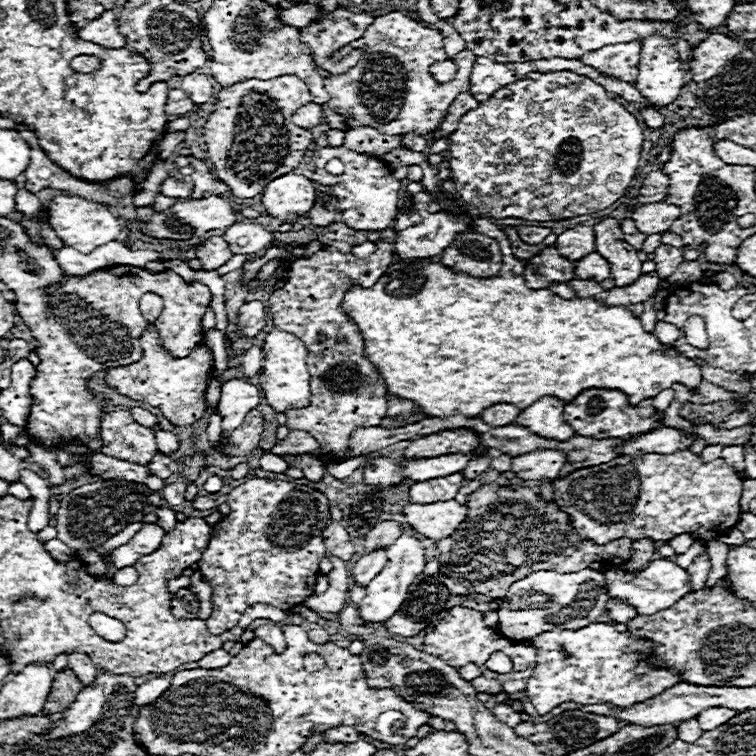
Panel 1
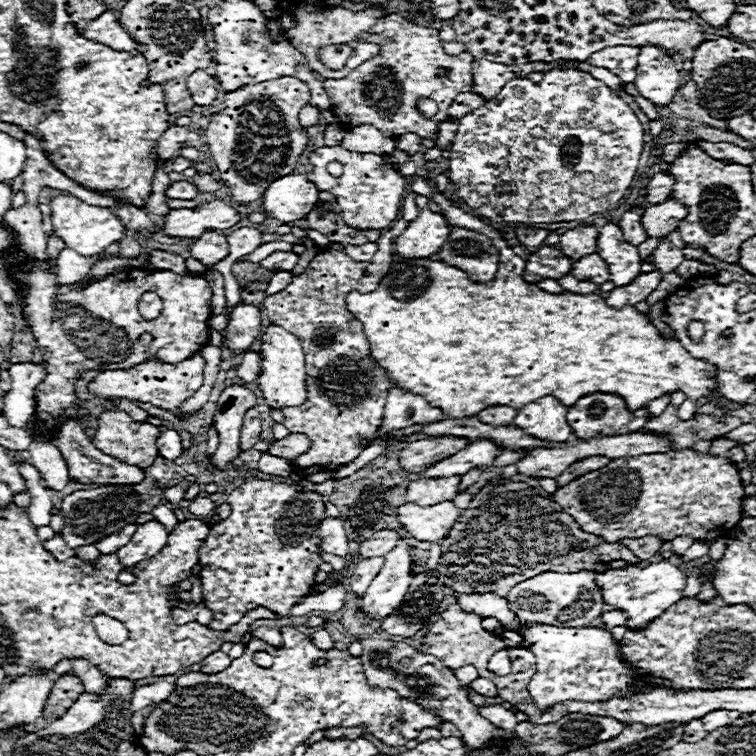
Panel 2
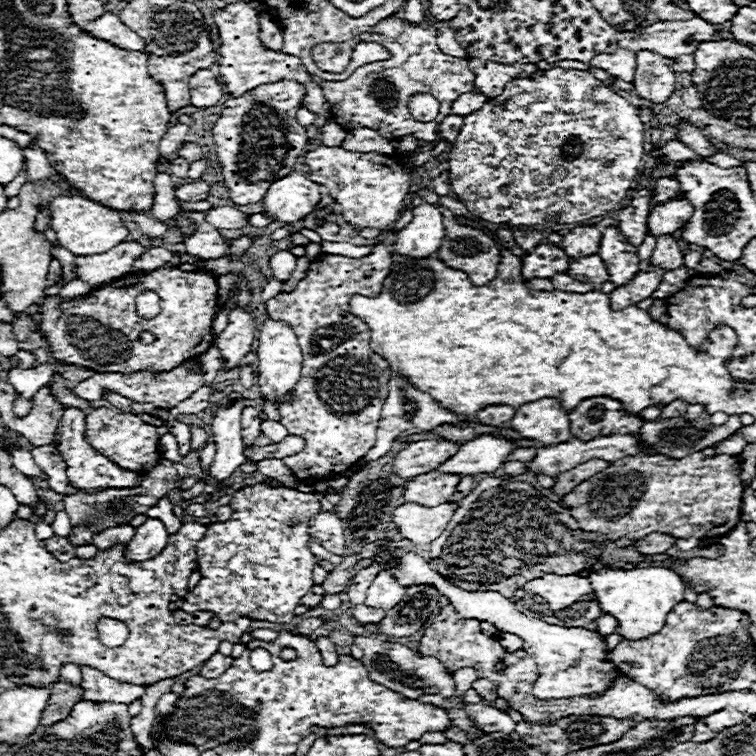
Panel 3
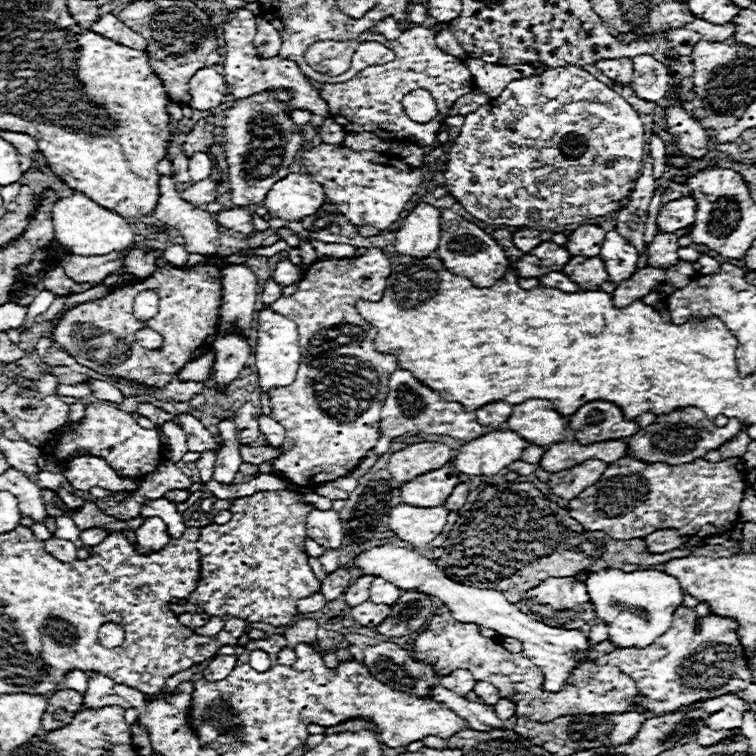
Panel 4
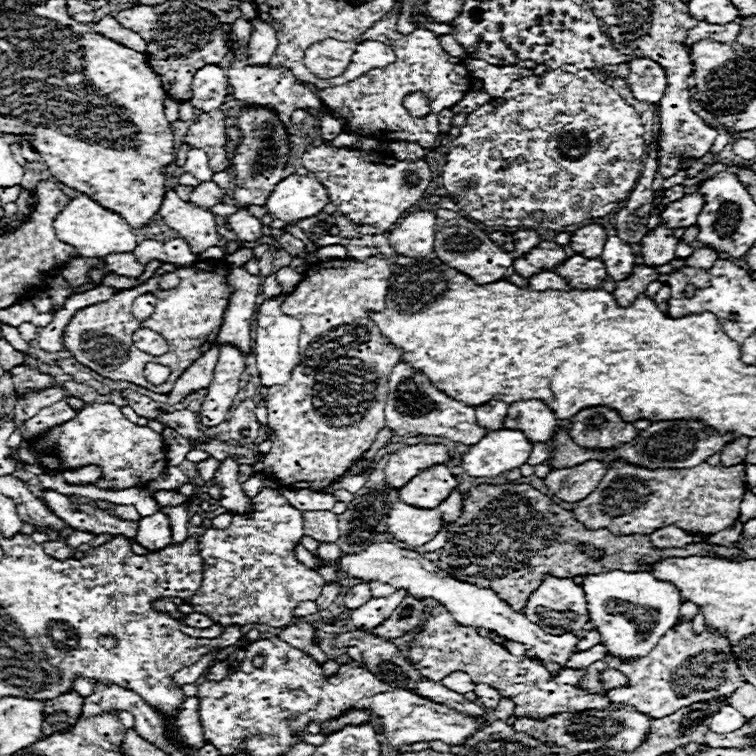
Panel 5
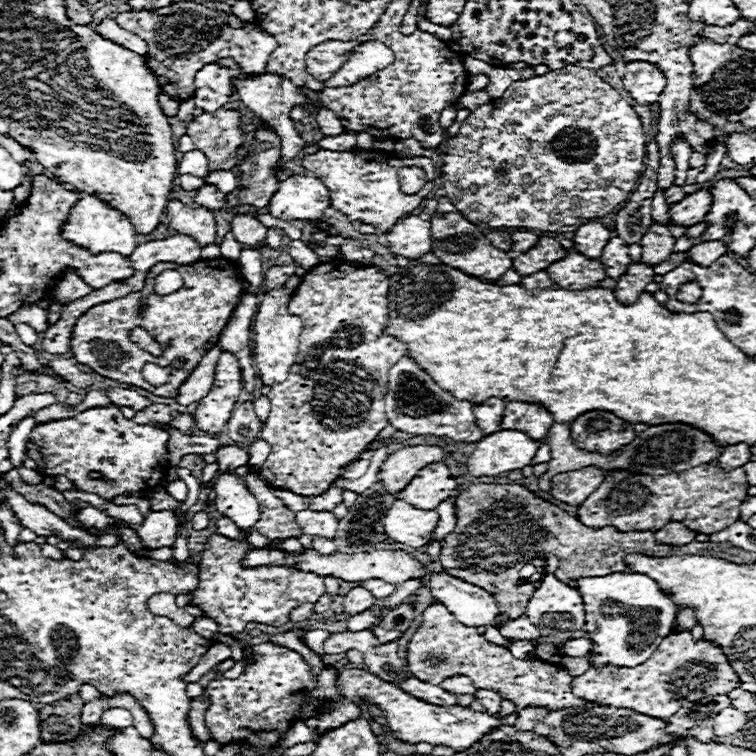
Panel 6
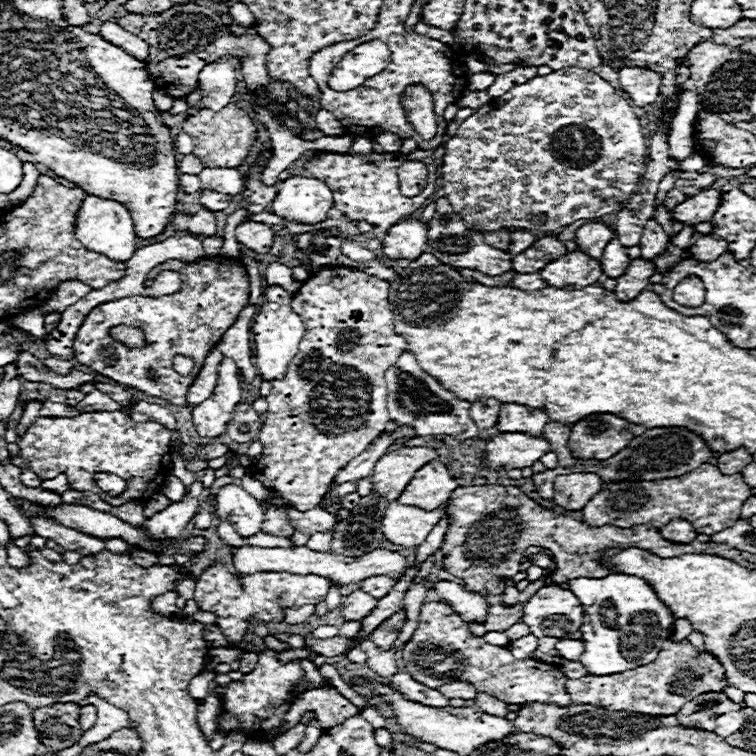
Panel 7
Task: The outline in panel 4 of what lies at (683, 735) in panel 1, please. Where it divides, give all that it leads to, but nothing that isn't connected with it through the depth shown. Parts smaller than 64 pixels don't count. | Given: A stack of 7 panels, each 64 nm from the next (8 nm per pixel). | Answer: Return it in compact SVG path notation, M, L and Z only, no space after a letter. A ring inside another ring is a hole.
M702 728L696 742L700 742L702 746L716 746L716 744L720 744L720 742L724 742L726 738L732 738L732 736L734 736L734 732L714 732L710 728Z

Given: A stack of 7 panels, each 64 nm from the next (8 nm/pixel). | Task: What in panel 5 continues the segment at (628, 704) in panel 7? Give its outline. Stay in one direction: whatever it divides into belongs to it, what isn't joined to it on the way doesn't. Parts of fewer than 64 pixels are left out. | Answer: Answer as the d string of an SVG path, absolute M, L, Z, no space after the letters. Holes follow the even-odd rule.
M678 622L660 638L660 644L656 644L656 648L646 658L636 662L620 662L612 656L606 656L588 666L580 680L580 688L584 692L602 692L614 704L634 706L638 712L644 712L652 718L662 718L694 702L716 696L730 696L744 682L746 680L736 668L736 658L732 656L730 644L724 640L724 636L716 632L694 634L692 622ZM604 668L620 670L624 676L628 676L628 684L620 688L604 688L600 682L600 672Z

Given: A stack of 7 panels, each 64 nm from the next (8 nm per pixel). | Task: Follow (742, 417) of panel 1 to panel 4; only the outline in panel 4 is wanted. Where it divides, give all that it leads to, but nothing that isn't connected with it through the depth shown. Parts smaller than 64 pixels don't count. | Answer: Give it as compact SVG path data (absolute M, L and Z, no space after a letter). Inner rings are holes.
M688 408L684 412L672 412L668 416L658 416L654 424L642 428L628 442L628 456L642 462L664 462L664 464L688 464L696 458L704 458L706 452L718 450L724 442L732 440L740 432L738 420L730 420L726 426L718 428L700 410Z

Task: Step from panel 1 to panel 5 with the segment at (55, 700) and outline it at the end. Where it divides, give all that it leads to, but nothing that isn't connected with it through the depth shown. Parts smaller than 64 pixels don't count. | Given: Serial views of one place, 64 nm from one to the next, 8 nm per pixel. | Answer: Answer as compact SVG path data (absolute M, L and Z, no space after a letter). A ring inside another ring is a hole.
M68 692L68 694L64 694L64 696L58 696L56 700L46 702L46 706L44 706L44 714L46 714L46 718L48 718L48 716L54 714L54 712L62 712L60 716L64 716L64 724L66 724L66 728L70 728L70 726L74 726L76 720L80 718L82 704L84 704L84 698L82 698L80 694L76 694L76 692Z

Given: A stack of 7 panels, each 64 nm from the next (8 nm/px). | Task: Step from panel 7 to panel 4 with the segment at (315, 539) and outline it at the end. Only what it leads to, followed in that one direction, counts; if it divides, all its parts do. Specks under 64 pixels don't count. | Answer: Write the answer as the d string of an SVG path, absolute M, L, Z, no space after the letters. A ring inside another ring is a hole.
M330 548L324 550L324 554L320 556L320 562L326 574L332 574L340 566L340 556L342 556L342 550L330 550Z

